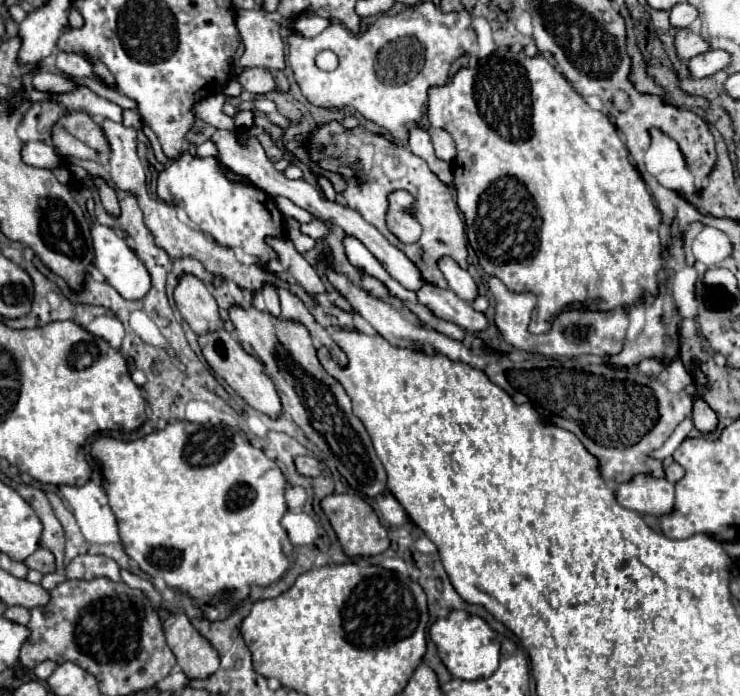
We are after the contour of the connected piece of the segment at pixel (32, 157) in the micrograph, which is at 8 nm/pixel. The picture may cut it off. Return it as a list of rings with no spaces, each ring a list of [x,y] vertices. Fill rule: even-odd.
[[[26,142],[22,148],[22,160],[28,166],[36,168],[56,168],[60,166],[60,156],[52,146],[46,146],[44,142]]]

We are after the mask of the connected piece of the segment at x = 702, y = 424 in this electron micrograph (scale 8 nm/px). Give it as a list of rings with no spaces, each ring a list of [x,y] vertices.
[[[696,396],[694,400],[694,412],[692,412],[692,418],[694,418],[694,426],[700,430],[700,432],[712,432],[718,424],[718,418],[716,418],[716,412],[700,398]]]

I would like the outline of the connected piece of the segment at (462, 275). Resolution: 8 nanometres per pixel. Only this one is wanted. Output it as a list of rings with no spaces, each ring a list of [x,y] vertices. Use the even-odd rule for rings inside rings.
[[[450,256],[440,258],[440,260],[438,260],[438,268],[442,270],[444,278],[448,280],[448,286],[450,286],[462,300],[472,302],[472,300],[476,298],[478,288],[476,288],[476,284],[474,284],[472,276],[470,276],[466,270],[462,270]]]

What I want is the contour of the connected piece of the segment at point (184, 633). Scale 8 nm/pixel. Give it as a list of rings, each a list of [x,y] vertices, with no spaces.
[[[158,608],[166,642],[174,652],[178,666],[188,678],[210,678],[218,666],[220,658],[212,650],[210,642],[198,634],[198,630],[188,622],[182,612],[168,614],[168,610]]]

